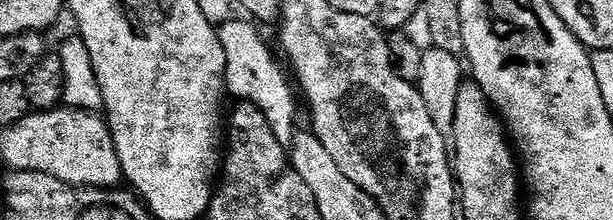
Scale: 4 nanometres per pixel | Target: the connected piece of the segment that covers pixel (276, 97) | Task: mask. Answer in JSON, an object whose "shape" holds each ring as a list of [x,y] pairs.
{"shape":[[[233,19],[233,20],[230,20],[230,21],[227,21],[225,25],[222,25],[222,26],[219,26],[219,29],[218,29],[218,32],[220,34],[220,42],[222,43],[222,51],[226,51],[226,71],[224,72],[224,76],[226,78],[226,89],[227,89],[227,92],[229,94],[231,94],[232,96],[232,93],[234,96],[236,97],[240,97],[240,98],[236,98],[236,99],[239,99],[241,102],[244,102],[244,103],[251,103],[251,104],[254,104],[258,107],[258,111],[262,111],[262,115],[266,115],[266,119],[268,120],[268,122],[270,123],[270,127],[272,128],[272,130],[274,131],[274,135],[276,136],[276,138],[280,141],[281,145],[285,146],[285,147],[288,147],[288,146],[291,146],[291,143],[292,143],[292,138],[294,136],[294,130],[297,128],[297,126],[295,127],[296,125],[296,97],[297,97],[297,94],[294,92],[294,89],[293,89],[293,86],[290,84],[290,81],[289,81],[289,85],[288,86],[288,81],[286,78],[284,78],[284,73],[282,70],[280,70],[280,67],[279,65],[276,63],[276,59],[275,57],[272,55],[271,51],[268,50],[268,45],[266,42],[263,41],[262,38],[260,38],[260,33],[258,30],[256,29],[259,29],[257,28],[257,26],[255,24],[253,24],[253,22],[251,20],[248,20],[248,19],[243,19],[244,21],[239,21],[239,19]]]}

